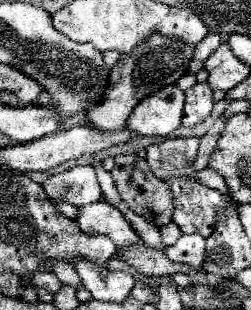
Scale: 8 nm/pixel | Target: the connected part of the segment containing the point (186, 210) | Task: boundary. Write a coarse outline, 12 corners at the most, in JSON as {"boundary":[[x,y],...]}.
{"boundary":[[199,139],[147,147],[173,193],[173,223],[211,235],[219,191],[195,179]]}

